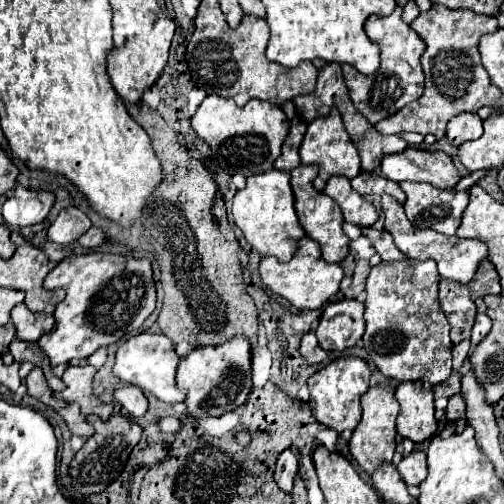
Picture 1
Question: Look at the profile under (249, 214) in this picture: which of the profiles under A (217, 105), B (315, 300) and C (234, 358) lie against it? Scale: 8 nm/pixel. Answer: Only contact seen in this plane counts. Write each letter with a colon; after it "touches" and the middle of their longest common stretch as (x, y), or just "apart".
A: touches (260, 172)
B: touches (290, 258)
C: apart

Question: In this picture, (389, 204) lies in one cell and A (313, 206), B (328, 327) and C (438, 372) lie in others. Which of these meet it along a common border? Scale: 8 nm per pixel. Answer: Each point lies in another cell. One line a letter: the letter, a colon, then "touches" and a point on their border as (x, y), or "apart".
A: apart
B: apart
C: touches (426, 260)

